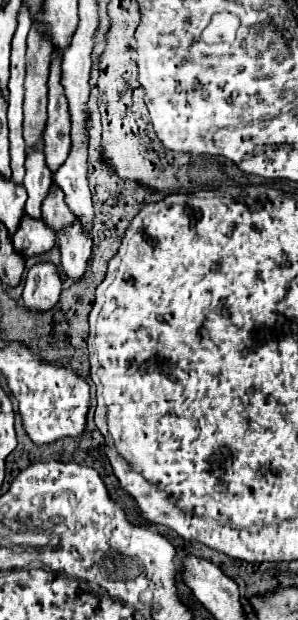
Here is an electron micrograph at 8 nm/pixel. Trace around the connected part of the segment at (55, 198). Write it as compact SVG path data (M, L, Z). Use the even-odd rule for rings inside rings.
M52 185L48 189L46 199L42 201L42 217L46 217L46 221L50 221L50 227L54 231L62 229L62 225L70 225L70 221L74 221L74 213L70 213L70 207L64 201L64 193L58 185Z

